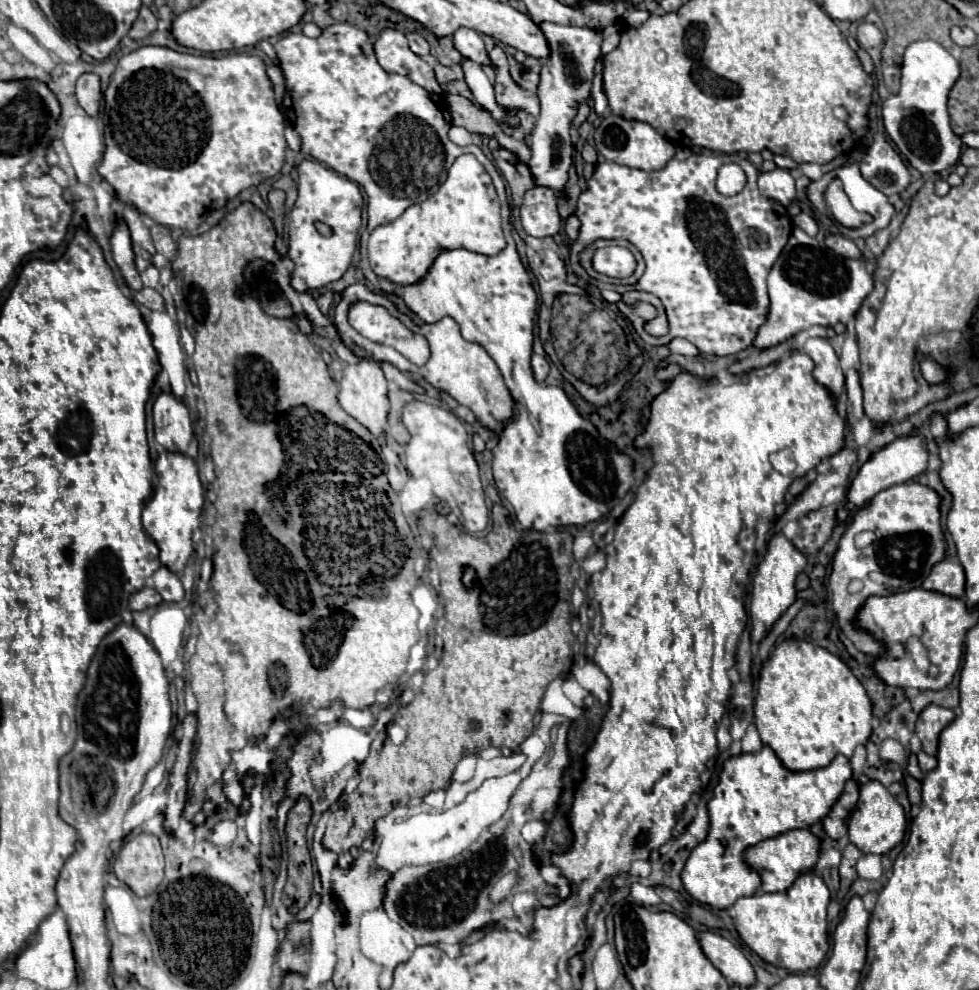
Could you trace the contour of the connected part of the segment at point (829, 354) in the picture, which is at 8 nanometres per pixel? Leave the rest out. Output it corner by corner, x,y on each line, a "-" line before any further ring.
808,338
802,348
816,364
814,380
822,384
834,398
840,398
844,390
844,374
840,370
838,356
826,338

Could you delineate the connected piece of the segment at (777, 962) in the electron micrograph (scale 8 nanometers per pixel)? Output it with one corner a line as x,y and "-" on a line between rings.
808,872
802,874
786,892
754,894
740,898
732,906
734,926
740,938
768,964
792,972
806,972
818,968
829,946
826,908
830,892
822,878

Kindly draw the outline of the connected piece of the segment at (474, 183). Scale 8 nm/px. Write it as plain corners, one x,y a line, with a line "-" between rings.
472,154
456,158
448,170
446,182
434,196
422,204
410,206
396,220
372,230
368,258
378,276
388,278
394,284
414,284
426,274
426,268
430,268
434,256
438,256
442,248
460,246
486,256
494,256
506,246
500,228
500,204
492,178

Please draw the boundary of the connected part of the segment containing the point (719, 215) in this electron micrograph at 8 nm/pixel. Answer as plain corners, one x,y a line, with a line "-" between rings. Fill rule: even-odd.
708,149
690,156
684,162
674,158
670,160
670,164
666,164
666,168
658,172
642,172
642,170
634,170
634,168
626,168
626,166
602,160
596,164
596,170
588,182
588,188
578,198
576,216
580,218
582,226
580,226
578,238
570,244
570,256
574,264
578,264
580,250
598,238
606,238
606,240
626,238
644,256
646,272
642,274
640,282
628,288
644,290
658,296
660,302
664,304
668,324
670,324
670,330
666,336
654,338
650,334
640,334
640,338
646,344
660,346
680,336
692,342
698,350
706,354
728,356
748,348
754,342
760,326
766,322
766,316
770,310
766,278
770,274
770,268
778,260
782,248
786,246
790,232
794,230
794,222
788,210
780,202
768,200
758,192
756,166
752,166
748,160
740,158
738,154
732,154
732,162
740,164
742,170
746,172
748,176
746,188
732,198
718,194
716,174
724,162
728,162
728,154
720,154
-
694,208
700,208
698,236
692,236
688,226
688,214

